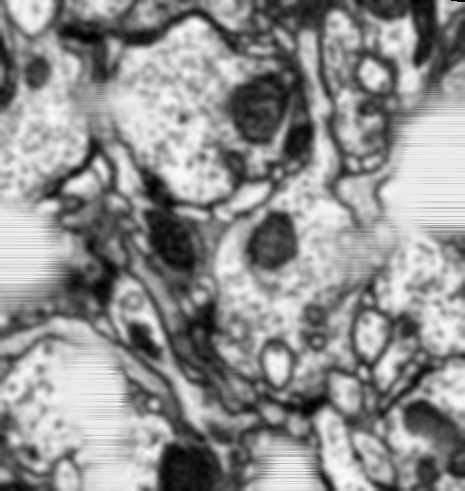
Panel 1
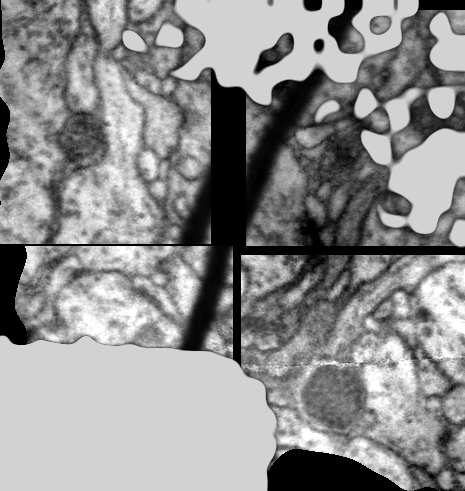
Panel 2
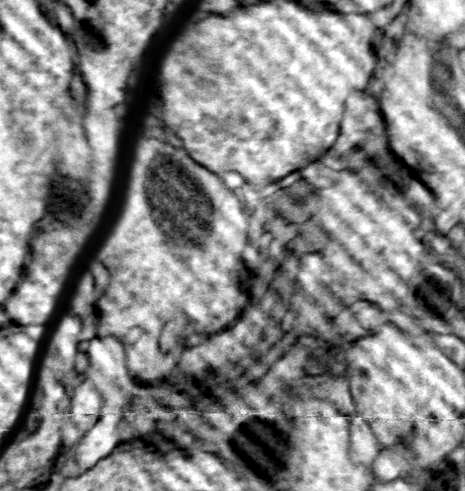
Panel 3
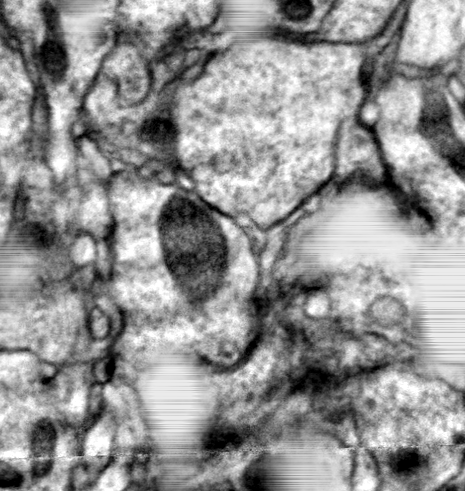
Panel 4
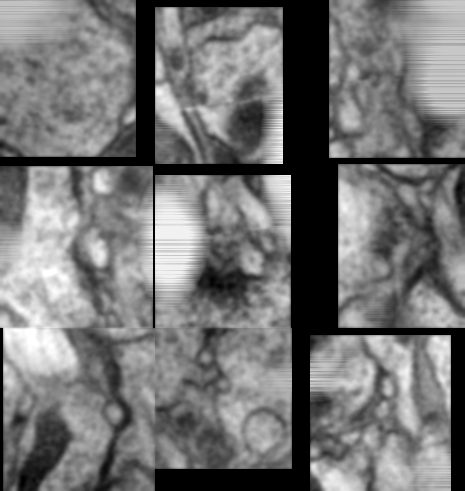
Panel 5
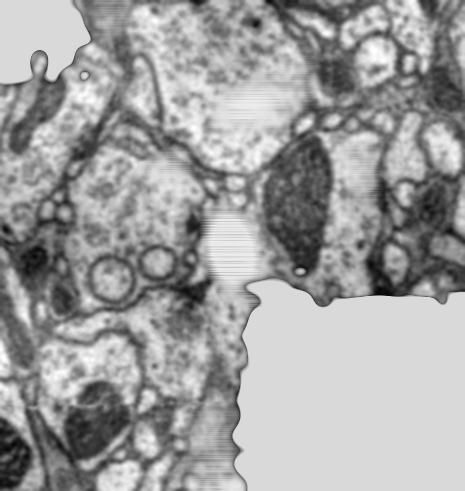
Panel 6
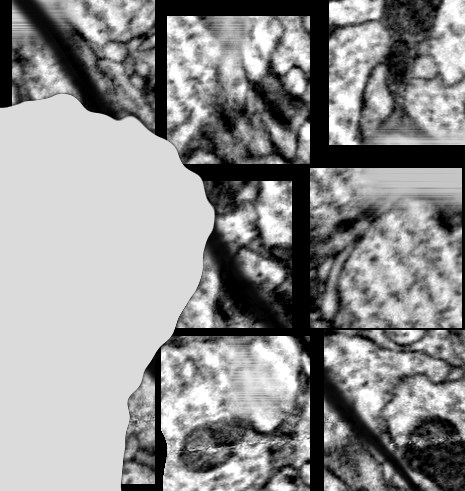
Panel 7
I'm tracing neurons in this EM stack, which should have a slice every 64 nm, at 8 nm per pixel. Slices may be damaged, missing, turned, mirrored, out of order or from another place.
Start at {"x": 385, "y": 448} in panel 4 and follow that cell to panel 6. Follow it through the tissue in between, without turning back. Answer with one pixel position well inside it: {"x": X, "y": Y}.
{"x": 87, "y": 392}

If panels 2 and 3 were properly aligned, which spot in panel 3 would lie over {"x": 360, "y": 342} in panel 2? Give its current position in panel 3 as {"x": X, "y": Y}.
{"x": 291, "y": 395}

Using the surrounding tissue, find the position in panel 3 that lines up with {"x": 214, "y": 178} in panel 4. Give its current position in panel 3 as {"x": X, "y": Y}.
{"x": 205, "y": 137}

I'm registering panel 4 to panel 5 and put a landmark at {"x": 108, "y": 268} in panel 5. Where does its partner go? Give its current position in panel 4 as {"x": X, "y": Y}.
{"x": 92, "y": 339}

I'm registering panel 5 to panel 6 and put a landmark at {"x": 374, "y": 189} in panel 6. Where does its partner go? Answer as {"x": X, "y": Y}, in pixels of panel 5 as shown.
{"x": 68, "y": 180}

